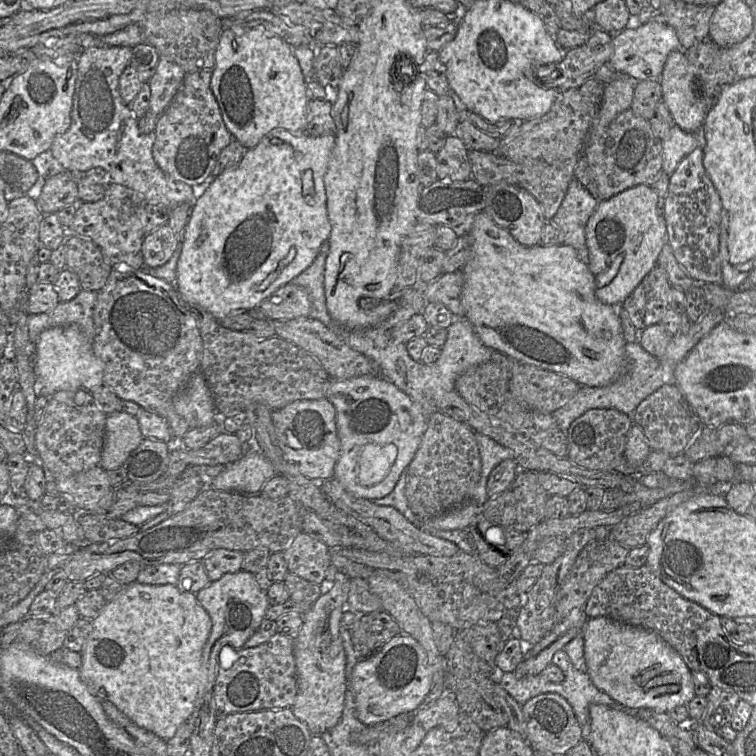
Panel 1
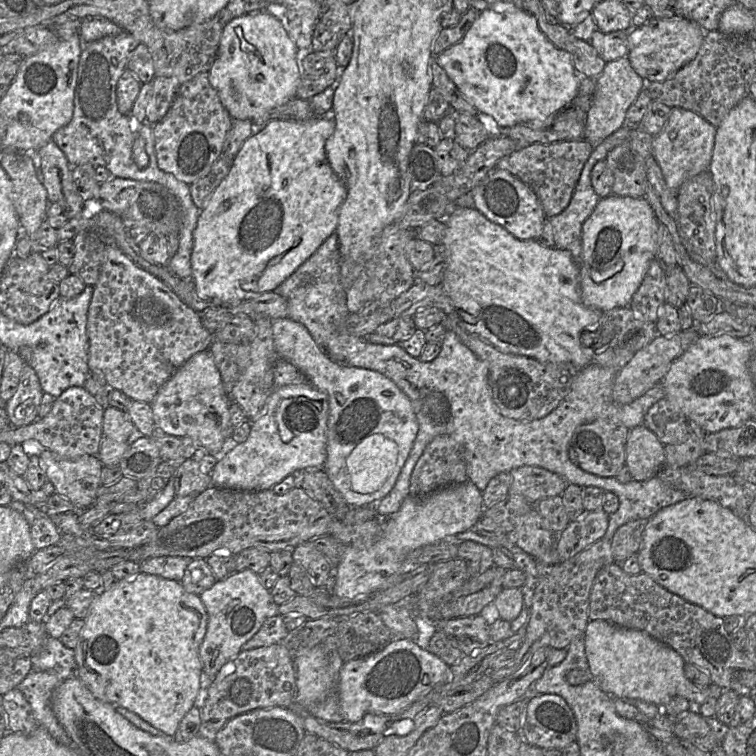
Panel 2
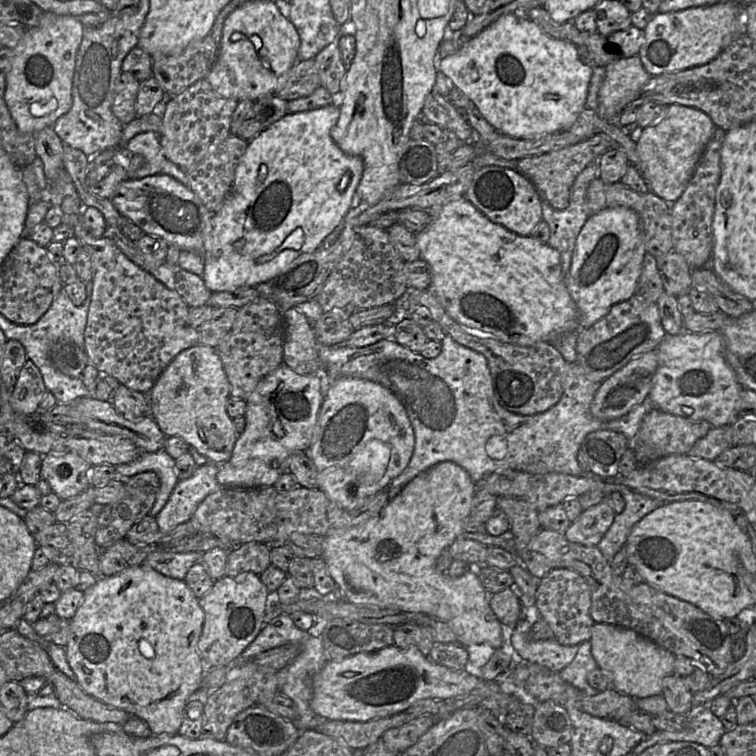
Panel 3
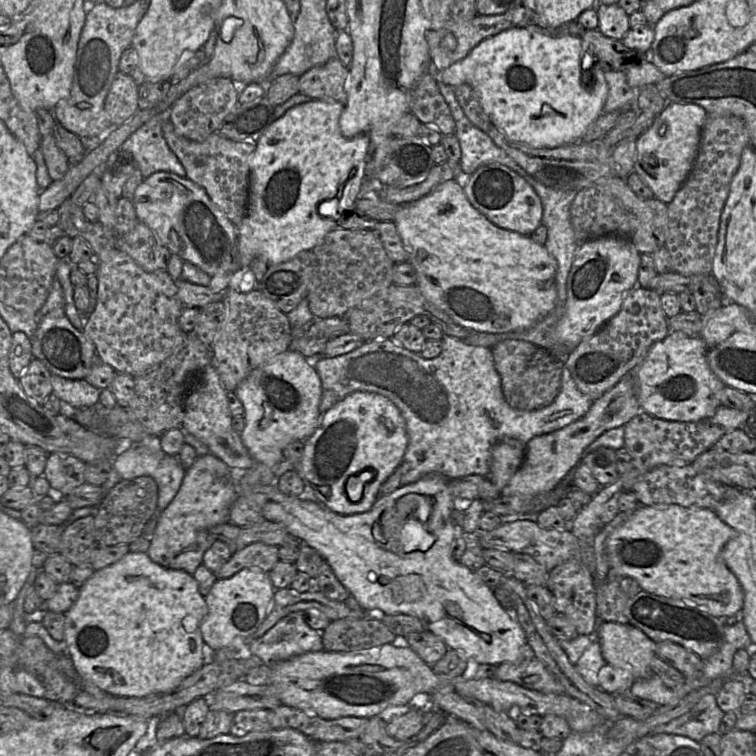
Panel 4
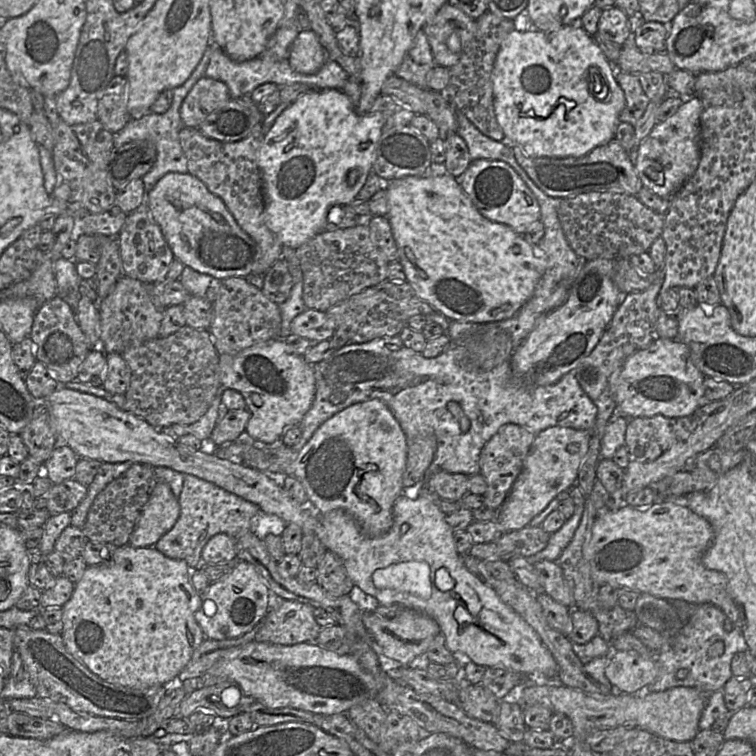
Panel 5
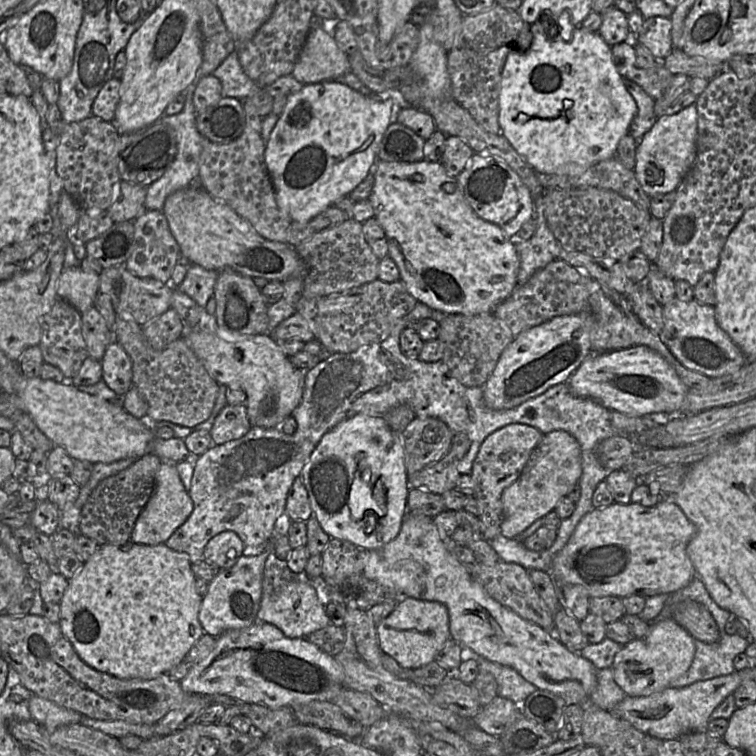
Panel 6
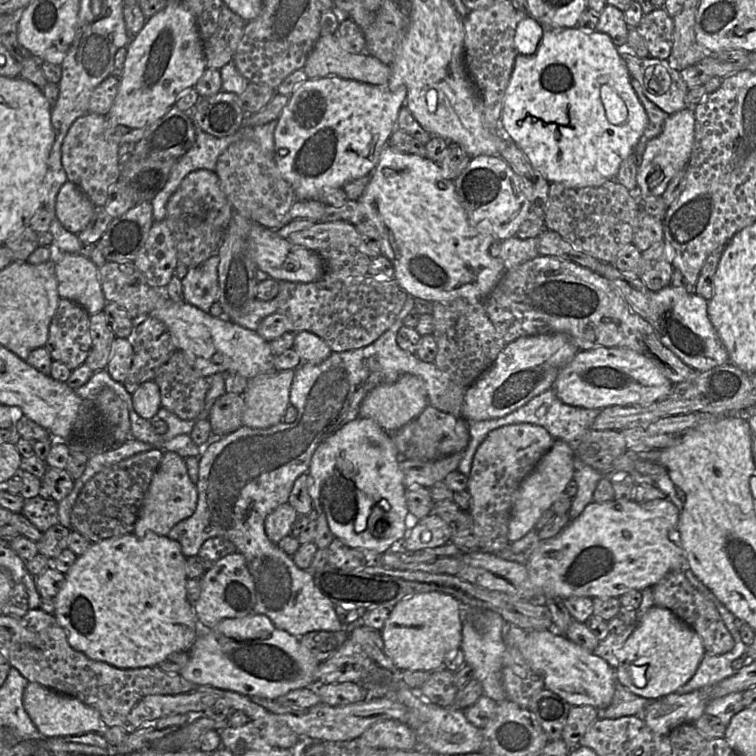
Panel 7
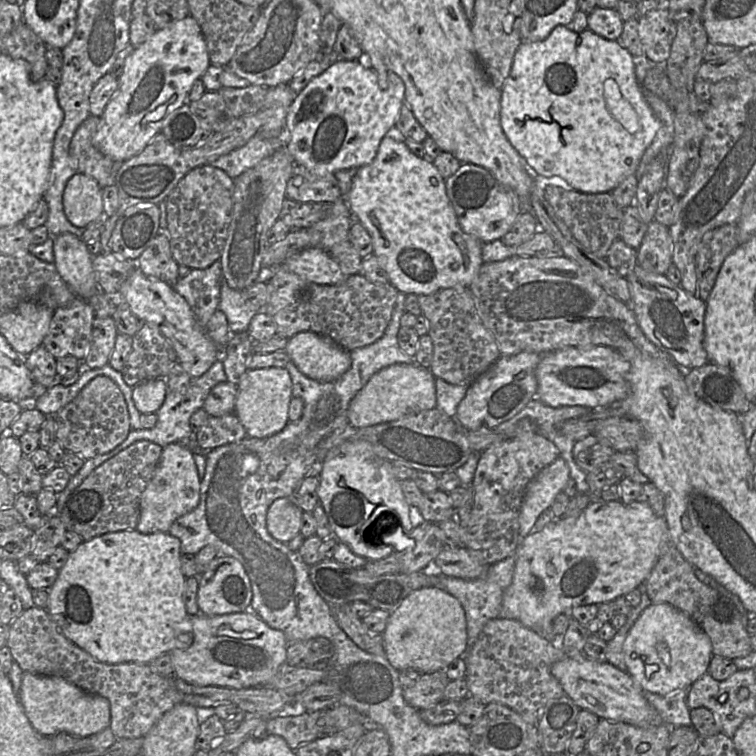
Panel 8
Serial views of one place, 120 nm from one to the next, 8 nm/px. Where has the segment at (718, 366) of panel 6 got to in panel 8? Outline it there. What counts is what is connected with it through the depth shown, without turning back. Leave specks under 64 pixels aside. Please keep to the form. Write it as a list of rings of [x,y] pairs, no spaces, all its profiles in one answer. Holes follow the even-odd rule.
[[[638,264],[625,278],[631,294],[628,306],[635,314],[645,336],[656,347],[667,353],[677,366],[692,370],[709,363],[703,347],[705,302],[697,295],[687,293],[680,285],[673,284],[667,276],[646,271]]]

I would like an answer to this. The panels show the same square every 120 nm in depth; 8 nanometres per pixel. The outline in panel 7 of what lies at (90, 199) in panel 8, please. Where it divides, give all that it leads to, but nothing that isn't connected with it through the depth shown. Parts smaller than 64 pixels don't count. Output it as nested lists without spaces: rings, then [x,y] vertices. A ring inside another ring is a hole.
[[[71,181],[61,186],[56,197],[56,215],[63,227],[74,234],[87,227],[95,208],[89,197]]]

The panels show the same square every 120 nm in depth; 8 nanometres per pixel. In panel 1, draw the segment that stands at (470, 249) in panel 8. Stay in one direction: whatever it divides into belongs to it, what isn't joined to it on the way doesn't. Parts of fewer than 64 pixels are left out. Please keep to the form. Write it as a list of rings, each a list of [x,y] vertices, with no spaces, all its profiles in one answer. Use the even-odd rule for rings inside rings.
[[[481,212],[474,217],[468,233],[472,238],[472,256],[462,269],[464,286],[461,302],[465,310],[464,317],[472,324],[476,334],[484,345],[522,363],[565,375],[581,386],[605,386],[620,376],[623,369],[626,341],[619,315],[614,311],[612,305],[604,304],[596,298],[594,275],[588,265],[579,259],[576,250],[572,246],[566,244],[555,246],[545,246],[542,244],[531,247],[524,246],[517,242],[510,233],[499,227],[485,212]]]

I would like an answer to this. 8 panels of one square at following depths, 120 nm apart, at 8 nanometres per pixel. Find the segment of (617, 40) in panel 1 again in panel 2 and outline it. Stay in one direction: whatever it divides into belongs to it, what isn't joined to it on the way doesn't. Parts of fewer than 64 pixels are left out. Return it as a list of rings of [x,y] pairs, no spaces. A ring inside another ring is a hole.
[[[683,16],[653,17],[645,24],[626,31],[630,31],[627,37],[627,58],[635,72],[645,81],[670,78],[696,57],[705,36],[705,31],[696,22]]]

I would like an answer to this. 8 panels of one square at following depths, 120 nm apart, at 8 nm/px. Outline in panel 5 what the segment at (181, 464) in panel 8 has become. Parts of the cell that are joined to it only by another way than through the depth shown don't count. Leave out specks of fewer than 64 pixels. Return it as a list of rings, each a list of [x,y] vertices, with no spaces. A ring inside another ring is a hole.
[[[157,481],[130,536],[129,544],[133,547],[154,546],[174,526],[179,514],[178,499],[170,486]]]

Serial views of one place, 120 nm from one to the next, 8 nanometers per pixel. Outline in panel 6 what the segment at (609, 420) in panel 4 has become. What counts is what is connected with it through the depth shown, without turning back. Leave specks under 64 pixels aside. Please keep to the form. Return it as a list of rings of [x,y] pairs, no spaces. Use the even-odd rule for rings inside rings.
[[[564,430],[544,434],[519,478],[502,493],[503,521],[500,535],[508,539],[517,538],[534,521],[553,511],[558,500],[567,496],[581,475],[581,447],[576,438]]]

